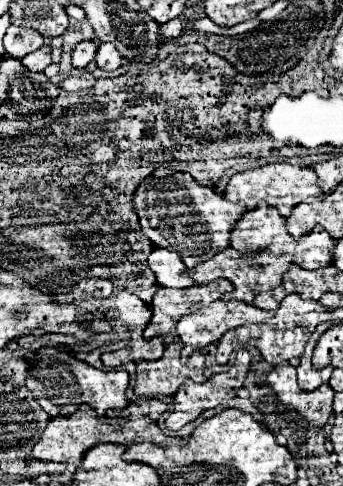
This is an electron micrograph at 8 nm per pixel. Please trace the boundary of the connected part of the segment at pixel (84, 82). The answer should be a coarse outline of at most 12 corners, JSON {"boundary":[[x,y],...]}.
{"boundary":[[88,70],[84,76],[68,76],[58,86],[66,92],[78,92],[94,84]]}

